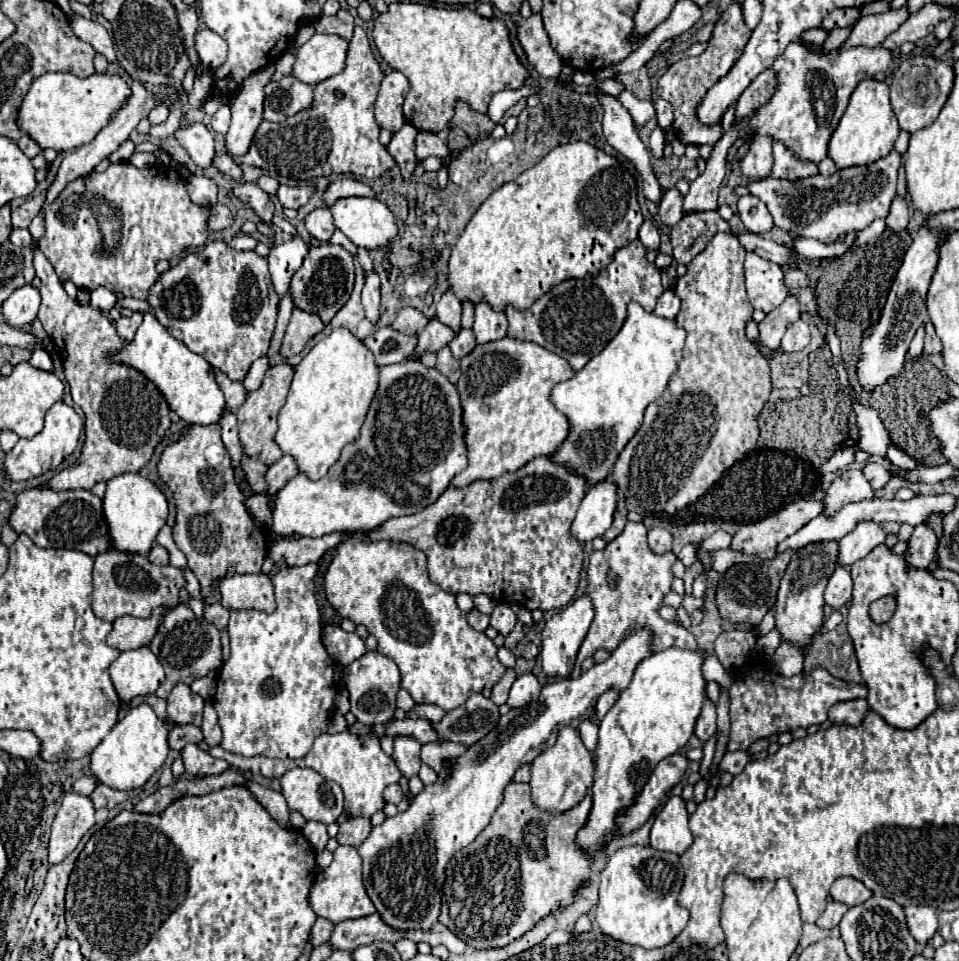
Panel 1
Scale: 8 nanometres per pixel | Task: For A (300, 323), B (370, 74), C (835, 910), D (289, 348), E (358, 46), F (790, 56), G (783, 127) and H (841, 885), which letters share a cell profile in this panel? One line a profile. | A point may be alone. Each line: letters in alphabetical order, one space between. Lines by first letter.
A D
B E
C
F G
H

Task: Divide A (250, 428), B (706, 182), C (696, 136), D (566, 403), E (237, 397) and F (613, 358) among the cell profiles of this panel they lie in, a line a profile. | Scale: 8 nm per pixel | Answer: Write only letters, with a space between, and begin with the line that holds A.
A
B
C
D F
E

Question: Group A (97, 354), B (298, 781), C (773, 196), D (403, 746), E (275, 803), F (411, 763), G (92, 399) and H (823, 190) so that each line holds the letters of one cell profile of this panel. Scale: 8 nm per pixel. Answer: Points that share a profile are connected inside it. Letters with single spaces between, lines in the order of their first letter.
A G
B
C H
D F
E

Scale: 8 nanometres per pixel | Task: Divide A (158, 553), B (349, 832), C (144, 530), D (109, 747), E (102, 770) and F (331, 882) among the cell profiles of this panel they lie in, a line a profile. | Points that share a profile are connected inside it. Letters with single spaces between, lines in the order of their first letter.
A
B
C
D E
F

